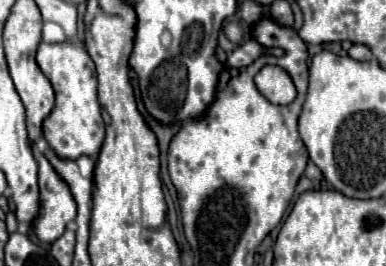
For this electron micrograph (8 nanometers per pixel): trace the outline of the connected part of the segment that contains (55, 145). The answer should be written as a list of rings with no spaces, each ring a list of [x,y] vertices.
[[[74,42],[38,46],[38,66],[44,76],[52,82],[56,92],[56,106],[42,124],[42,134],[50,148],[62,160],[78,160],[80,156],[96,158],[104,142],[104,122],[100,116],[98,90],[96,90],[96,68],[84,46]]]

